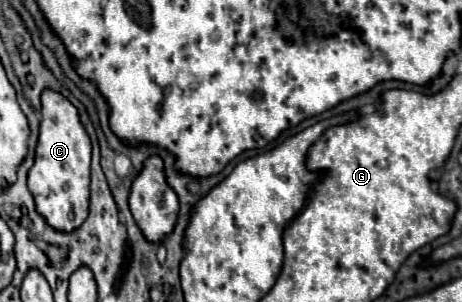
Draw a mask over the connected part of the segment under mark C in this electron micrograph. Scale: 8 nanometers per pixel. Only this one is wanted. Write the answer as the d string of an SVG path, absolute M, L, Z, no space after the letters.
M55 91L43 93L41 97L43 109L41 109L41 133L39 133L39 143L35 151L35 165L29 171L29 191L35 199L35 209L37 213L51 225L55 231L61 233L73 233L83 225L83 221L89 215L89 163L91 163L91 141L79 121L77 109L61 95Z

